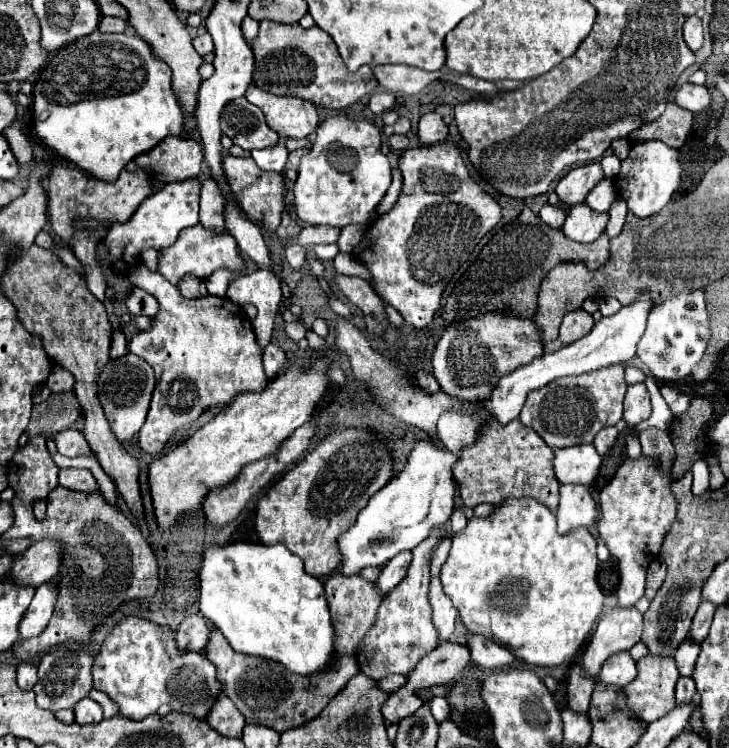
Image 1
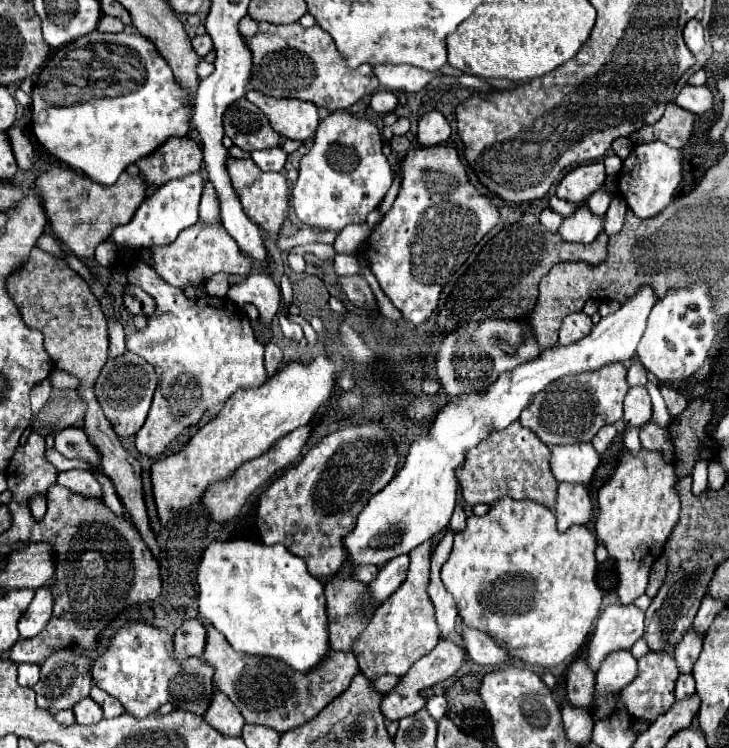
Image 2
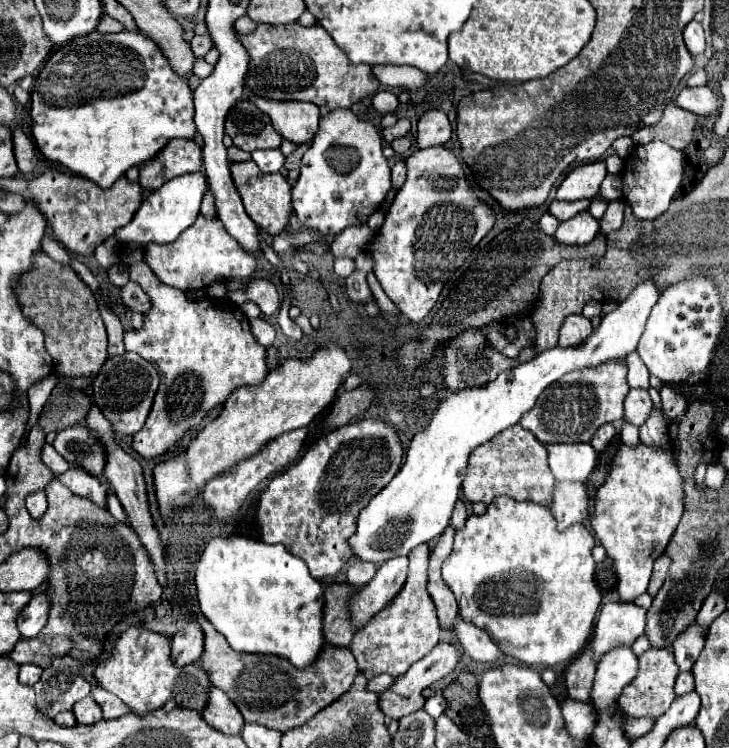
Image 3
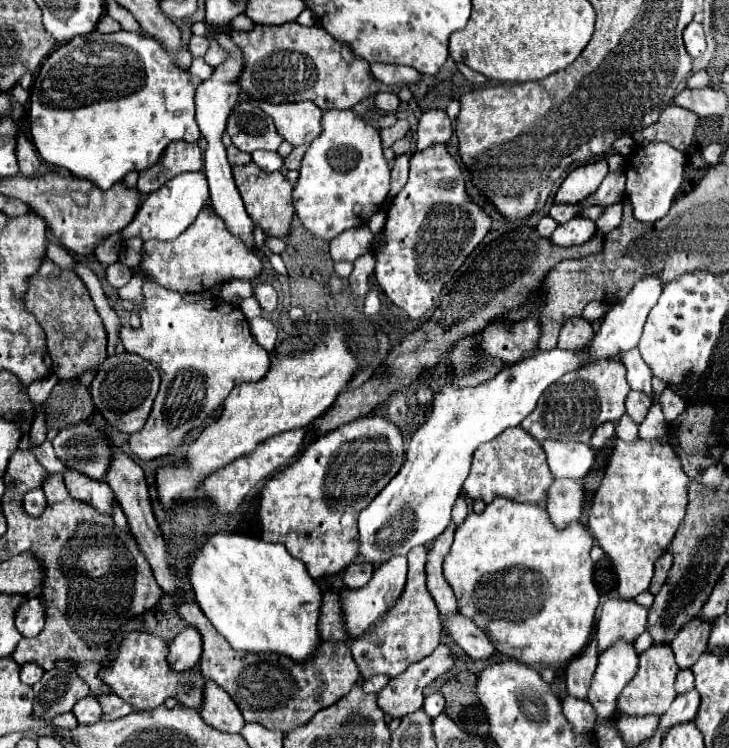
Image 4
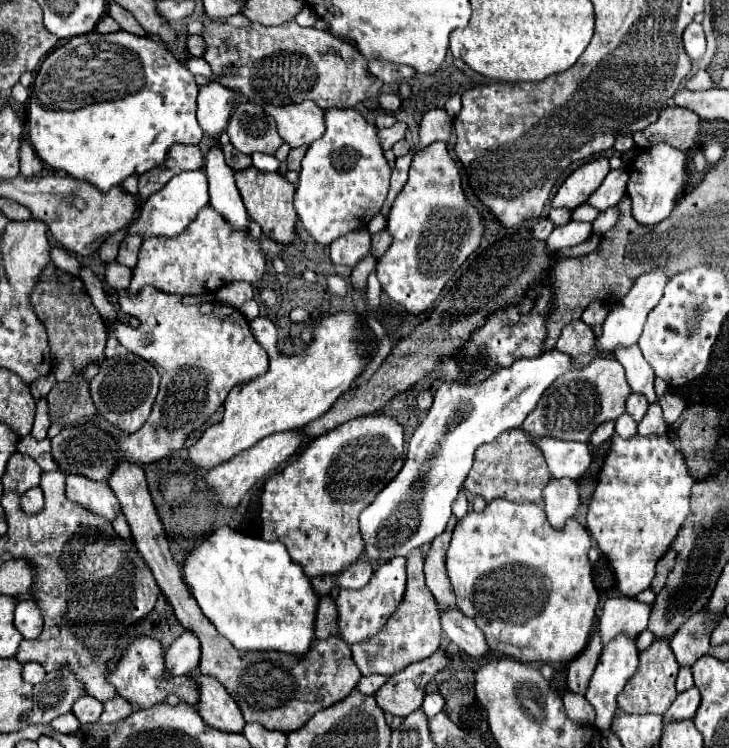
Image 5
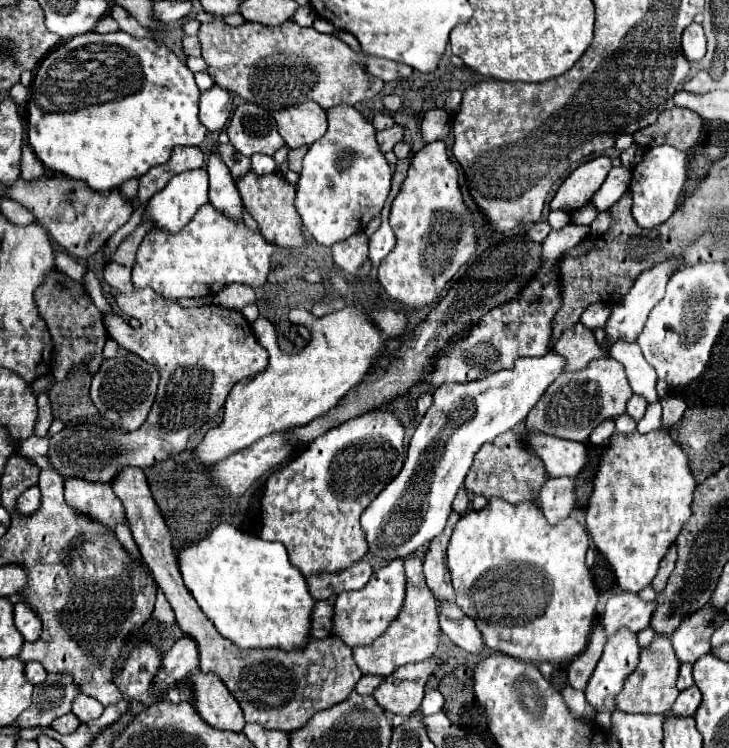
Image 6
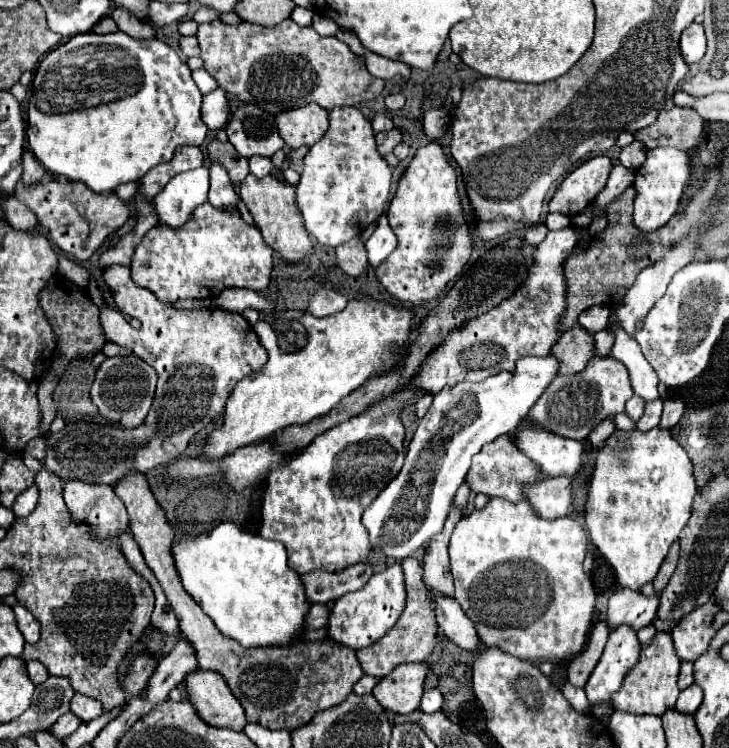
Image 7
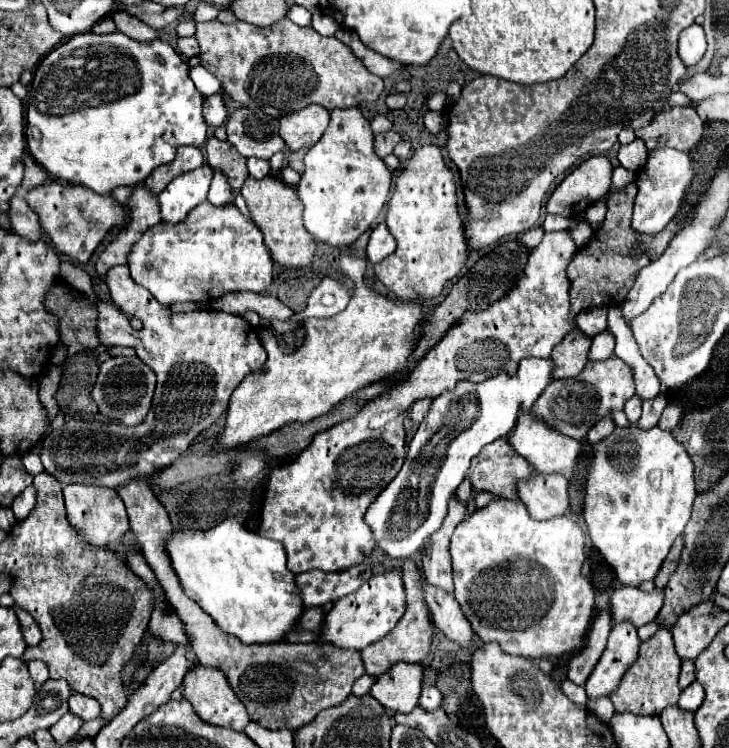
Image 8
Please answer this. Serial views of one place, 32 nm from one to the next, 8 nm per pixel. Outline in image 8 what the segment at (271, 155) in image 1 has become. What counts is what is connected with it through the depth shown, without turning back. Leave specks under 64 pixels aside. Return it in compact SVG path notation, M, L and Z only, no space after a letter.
M248 158L248 172L254 178L264 178L270 174L270 162L262 160L262 158Z

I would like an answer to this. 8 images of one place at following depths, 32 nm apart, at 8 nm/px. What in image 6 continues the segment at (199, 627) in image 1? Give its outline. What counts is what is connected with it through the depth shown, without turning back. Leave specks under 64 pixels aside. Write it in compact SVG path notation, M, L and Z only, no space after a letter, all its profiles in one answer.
M182 636L174 646L164 654L162 670L156 676L156 690L172 686L176 680L186 678L198 670L198 646L192 636Z

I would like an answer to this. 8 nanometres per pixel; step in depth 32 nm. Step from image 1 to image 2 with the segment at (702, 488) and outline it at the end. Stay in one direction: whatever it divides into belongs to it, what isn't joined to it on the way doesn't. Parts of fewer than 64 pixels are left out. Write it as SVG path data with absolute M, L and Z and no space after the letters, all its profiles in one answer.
M696 462L692 478L694 478L692 492L694 494L702 494L708 488L708 468L706 468L706 462Z

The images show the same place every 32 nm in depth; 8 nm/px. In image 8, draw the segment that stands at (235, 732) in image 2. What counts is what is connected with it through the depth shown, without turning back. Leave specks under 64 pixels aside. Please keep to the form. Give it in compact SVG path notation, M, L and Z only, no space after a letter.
M196 664L184 678L184 698L194 706L196 714L212 726L222 726L242 732L244 726L248 726L250 722L244 704L236 698L236 694L232 694L232 688L228 686L228 680L224 678L224 674L220 674L220 670L212 670Z

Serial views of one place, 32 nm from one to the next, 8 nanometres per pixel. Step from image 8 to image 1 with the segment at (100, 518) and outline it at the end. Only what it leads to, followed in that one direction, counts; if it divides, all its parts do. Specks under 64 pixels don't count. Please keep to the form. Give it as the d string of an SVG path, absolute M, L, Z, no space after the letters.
M78 468L60 470L60 486L70 488L70 490L84 490L84 492L98 488L92 472L90 470L78 470Z

